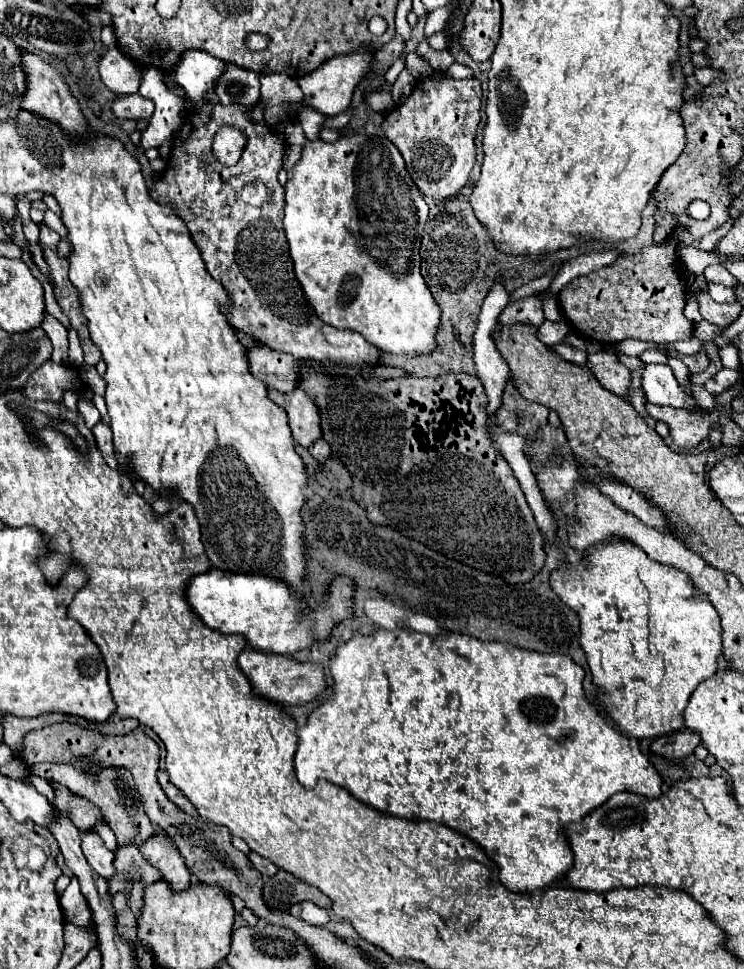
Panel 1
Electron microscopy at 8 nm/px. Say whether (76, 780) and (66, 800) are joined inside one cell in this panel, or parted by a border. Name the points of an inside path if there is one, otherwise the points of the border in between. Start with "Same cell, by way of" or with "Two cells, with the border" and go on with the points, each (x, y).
Two cells, with the border (48, 780), (61, 783), (76, 795), (95, 803), (100, 808), (104, 821)

